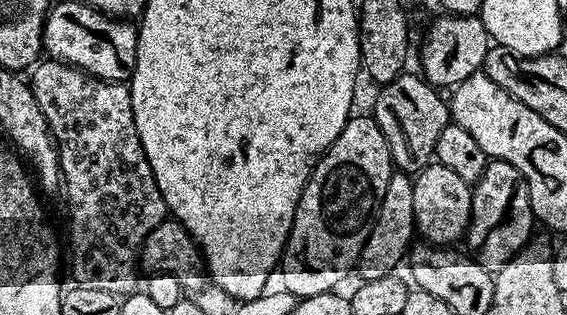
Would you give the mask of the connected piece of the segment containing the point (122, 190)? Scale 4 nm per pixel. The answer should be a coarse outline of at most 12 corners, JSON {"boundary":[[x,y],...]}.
{"boundary":[[51,57],[72,280],[137,294],[166,217],[132,92]]}

